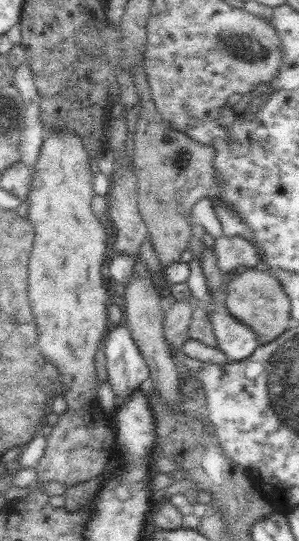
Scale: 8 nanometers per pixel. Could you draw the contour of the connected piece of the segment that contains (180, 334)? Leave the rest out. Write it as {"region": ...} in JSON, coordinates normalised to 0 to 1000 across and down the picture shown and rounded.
{"region":[[[592,555],[552,573],[545,616],[572,645],[609,643],[632,627],[632,599],[642,588],[642,567],[619,555]]]}

